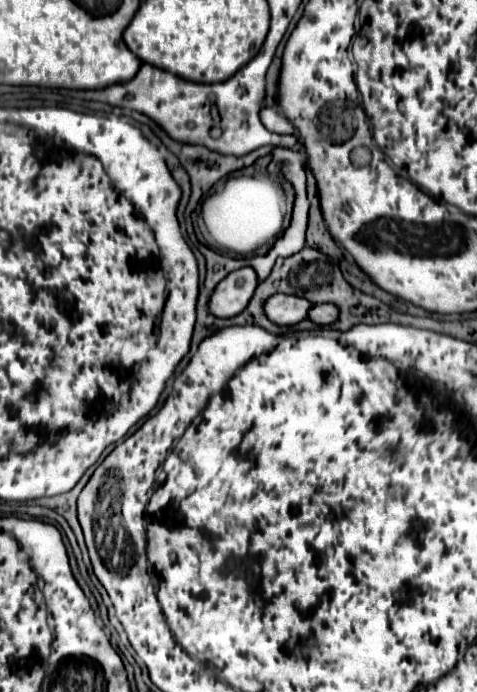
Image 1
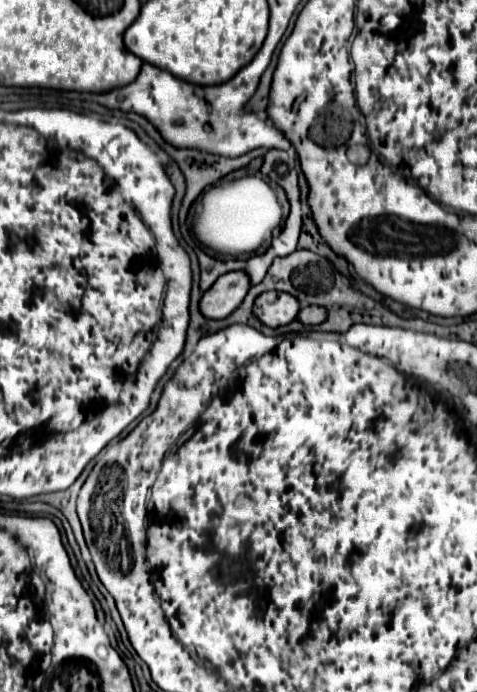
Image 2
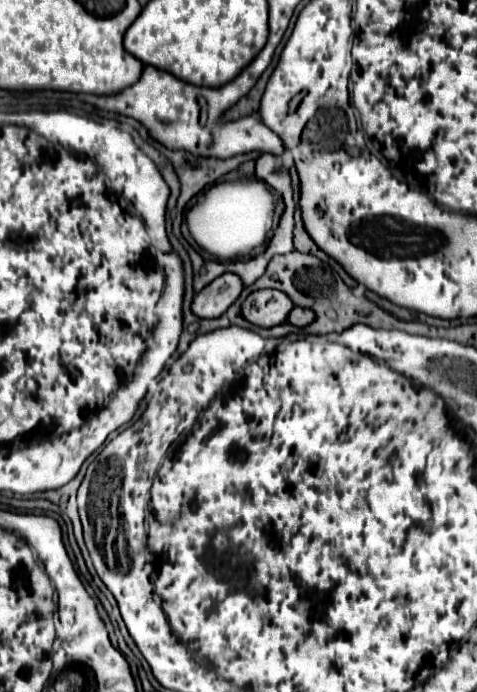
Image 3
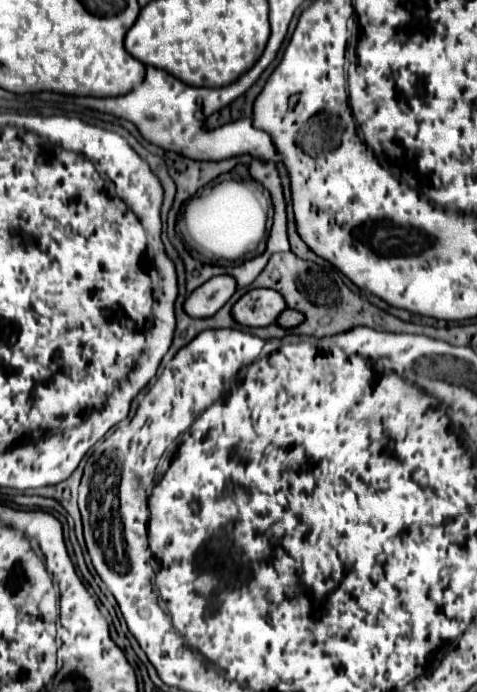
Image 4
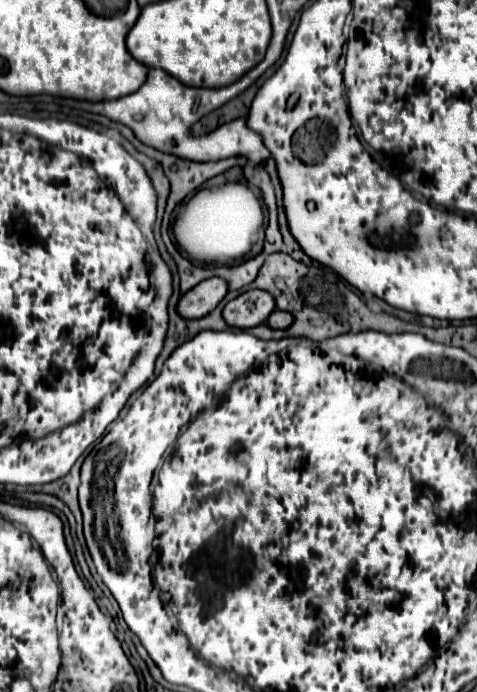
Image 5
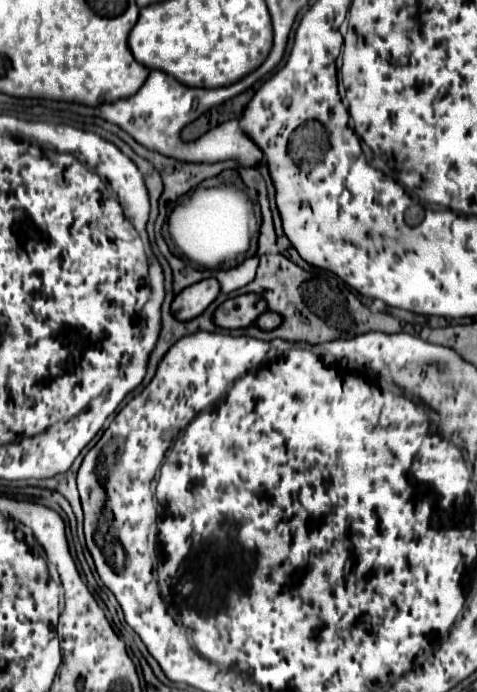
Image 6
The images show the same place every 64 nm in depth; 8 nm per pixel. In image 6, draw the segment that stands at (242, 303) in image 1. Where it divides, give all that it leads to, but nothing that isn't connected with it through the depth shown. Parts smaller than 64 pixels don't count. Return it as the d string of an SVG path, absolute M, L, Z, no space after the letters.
M214 278L196 282L174 296L174 300L170 304L170 312L176 320L182 320L182 322L192 320L192 318L200 316L214 302L218 292L220 292L220 288Z

